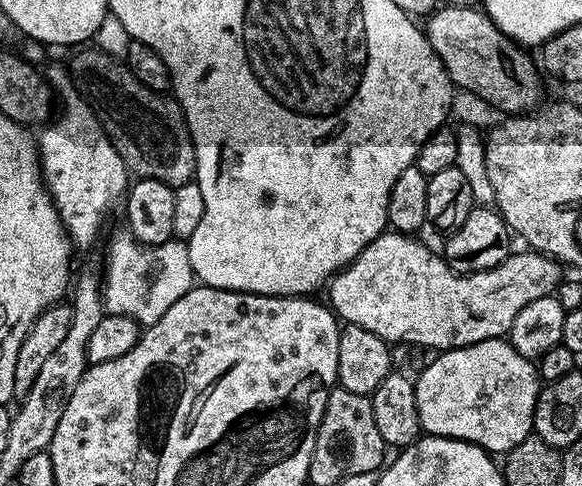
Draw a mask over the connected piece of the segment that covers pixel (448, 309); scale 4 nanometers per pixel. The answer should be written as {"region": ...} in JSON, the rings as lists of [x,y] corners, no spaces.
{"region":[[[384,231],[361,251],[361,255],[357,255],[357,259],[335,274],[326,286],[325,294],[336,318],[349,325],[365,327],[365,331],[373,331],[373,335],[388,343],[400,341],[403,345],[424,345],[427,349],[435,349],[431,351],[464,349],[473,343],[510,334],[517,311],[529,307],[529,303],[537,299],[552,296],[563,277],[560,262],[534,251],[512,252],[503,262],[487,270],[455,273],[438,252],[435,254],[419,239],[415,235]]]}

